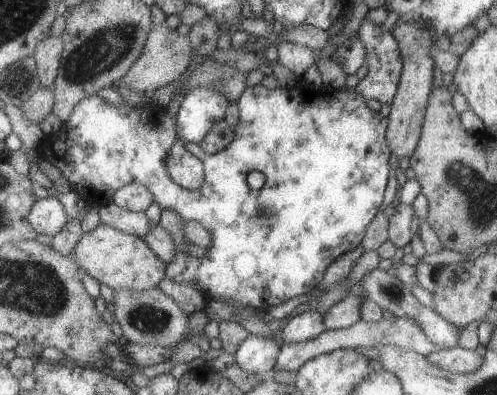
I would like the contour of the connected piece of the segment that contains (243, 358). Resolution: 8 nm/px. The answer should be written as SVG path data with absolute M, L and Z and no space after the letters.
M258 335L248 336L238 348L236 365L246 373L270 377L277 364L280 344Z

